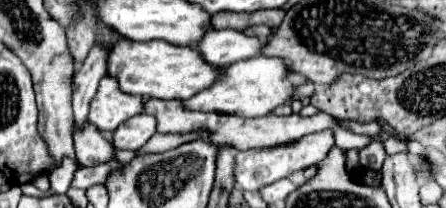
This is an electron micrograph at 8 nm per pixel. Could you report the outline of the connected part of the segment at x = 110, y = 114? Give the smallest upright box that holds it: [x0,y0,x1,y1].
[88,76,142,132]

